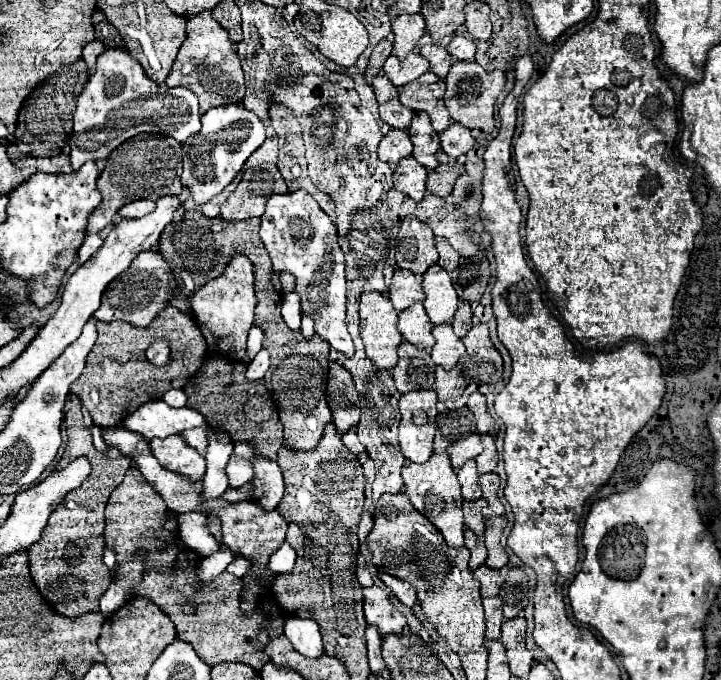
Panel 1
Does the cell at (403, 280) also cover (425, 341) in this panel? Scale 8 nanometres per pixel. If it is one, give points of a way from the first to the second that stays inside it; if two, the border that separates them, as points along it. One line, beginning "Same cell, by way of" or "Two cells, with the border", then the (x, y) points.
Two cells, with the border (399, 313), (405, 310), (405, 308), (409, 308), (409, 306), (415, 304), (415, 302), (423, 302)

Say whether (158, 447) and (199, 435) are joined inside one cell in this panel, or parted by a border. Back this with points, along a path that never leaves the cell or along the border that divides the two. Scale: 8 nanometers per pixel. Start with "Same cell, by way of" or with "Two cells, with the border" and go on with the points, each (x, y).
Two cells, with the border (181, 435), (189, 446), (198, 450), (201, 456), (205, 457)

